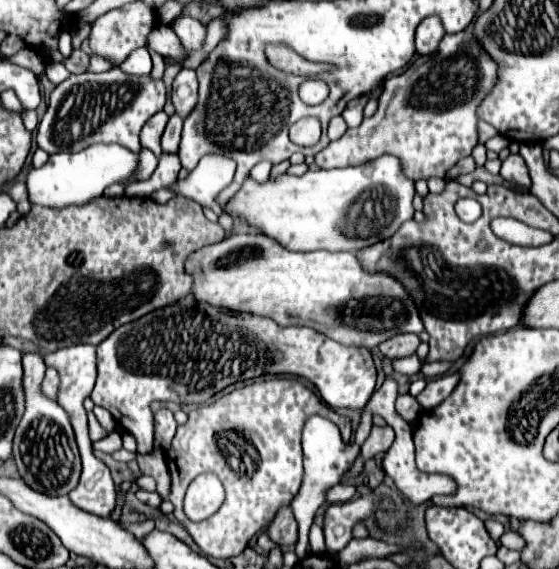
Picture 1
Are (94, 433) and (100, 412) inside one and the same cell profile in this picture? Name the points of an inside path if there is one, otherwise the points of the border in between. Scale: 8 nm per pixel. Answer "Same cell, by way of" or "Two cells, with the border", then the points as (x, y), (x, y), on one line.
Two cells, with the border (93, 411), (96, 418), (99, 420), (100, 424), (110, 433)

